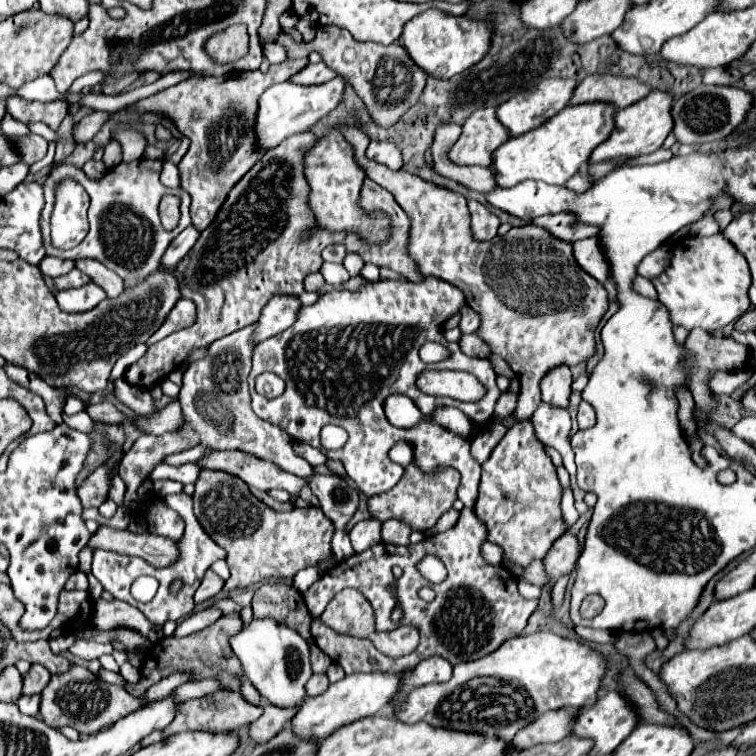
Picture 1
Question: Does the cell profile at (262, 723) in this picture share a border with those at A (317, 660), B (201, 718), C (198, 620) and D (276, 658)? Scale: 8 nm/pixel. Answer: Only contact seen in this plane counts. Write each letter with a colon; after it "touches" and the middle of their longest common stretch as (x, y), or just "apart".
A: apart
B: touches (258, 717)
C: apart
D: touches (283, 707)

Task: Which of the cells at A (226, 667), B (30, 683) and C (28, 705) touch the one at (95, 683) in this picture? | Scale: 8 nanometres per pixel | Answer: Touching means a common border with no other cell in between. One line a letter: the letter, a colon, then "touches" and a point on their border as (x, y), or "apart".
A: touches (146, 689)
B: touches (46, 685)
C: touches (39, 705)

